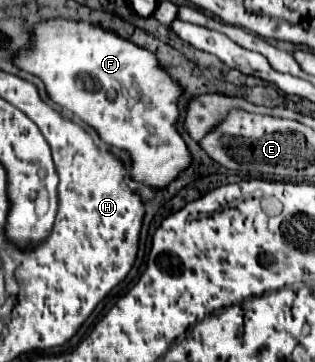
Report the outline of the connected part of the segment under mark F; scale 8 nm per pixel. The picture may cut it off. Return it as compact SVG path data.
M61 18L39 24L37 30L33 30L33 40L35 46L17 56L17 66L43 78L53 102L93 126L107 144L125 148L133 158L135 180L145 182L153 188L163 188L189 166L189 150L179 130L175 128L179 116L177 98L181 96L181 88L163 68L157 66L157 58L149 50L143 50L99 26L91 26L85 22L65 22Z

